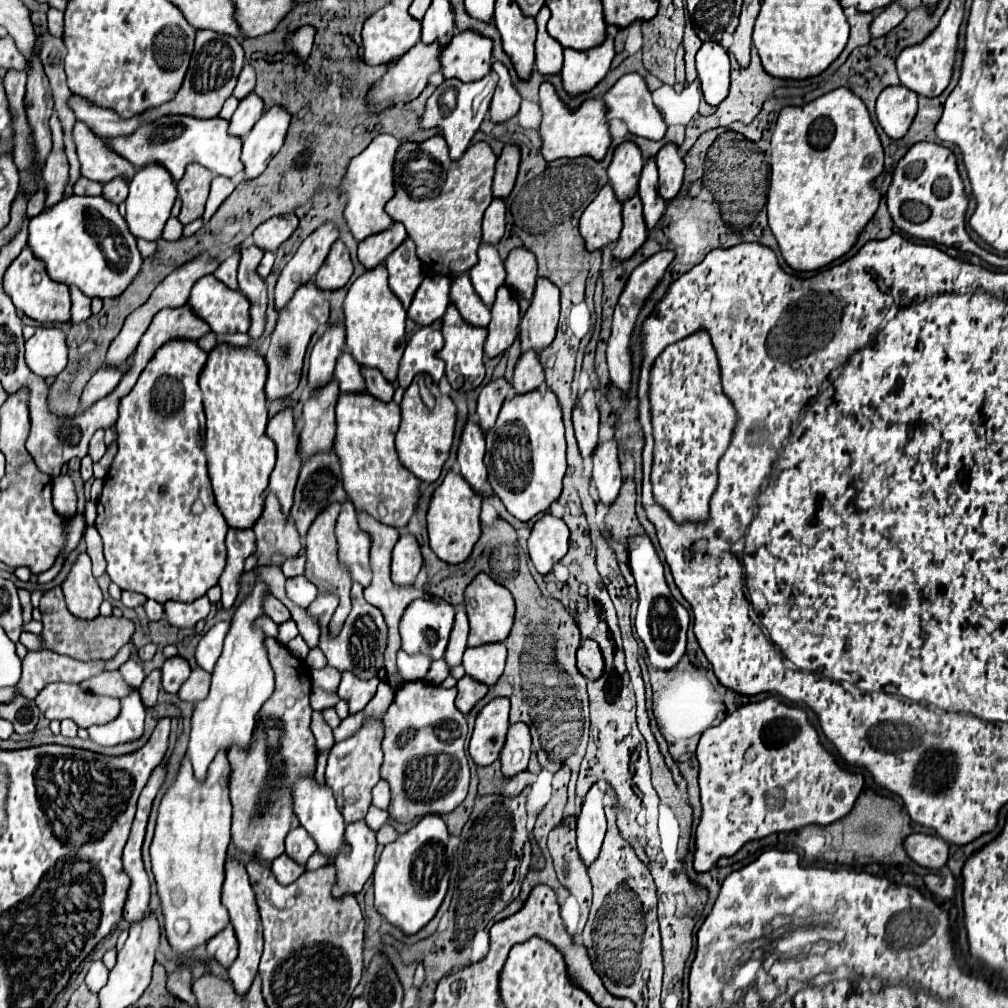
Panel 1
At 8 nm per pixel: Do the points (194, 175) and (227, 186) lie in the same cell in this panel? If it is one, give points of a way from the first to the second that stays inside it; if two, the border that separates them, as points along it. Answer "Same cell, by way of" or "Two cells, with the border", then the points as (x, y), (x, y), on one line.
Two cells, with the border (203, 217), (204, 209), (210, 194), (210, 187), (214, 175)

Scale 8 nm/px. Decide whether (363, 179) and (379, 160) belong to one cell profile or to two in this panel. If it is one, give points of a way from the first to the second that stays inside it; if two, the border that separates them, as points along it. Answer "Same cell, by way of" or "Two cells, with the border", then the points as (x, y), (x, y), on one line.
Same cell, by way of (375, 173)

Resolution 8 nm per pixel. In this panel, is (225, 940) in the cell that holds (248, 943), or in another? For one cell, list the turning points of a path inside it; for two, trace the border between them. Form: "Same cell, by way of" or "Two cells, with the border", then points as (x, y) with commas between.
Two cells, with the border (226, 969), (235, 961), (235, 958), (237, 958), (238, 956), (238, 940), (235, 934), (234, 926), (230, 923)

